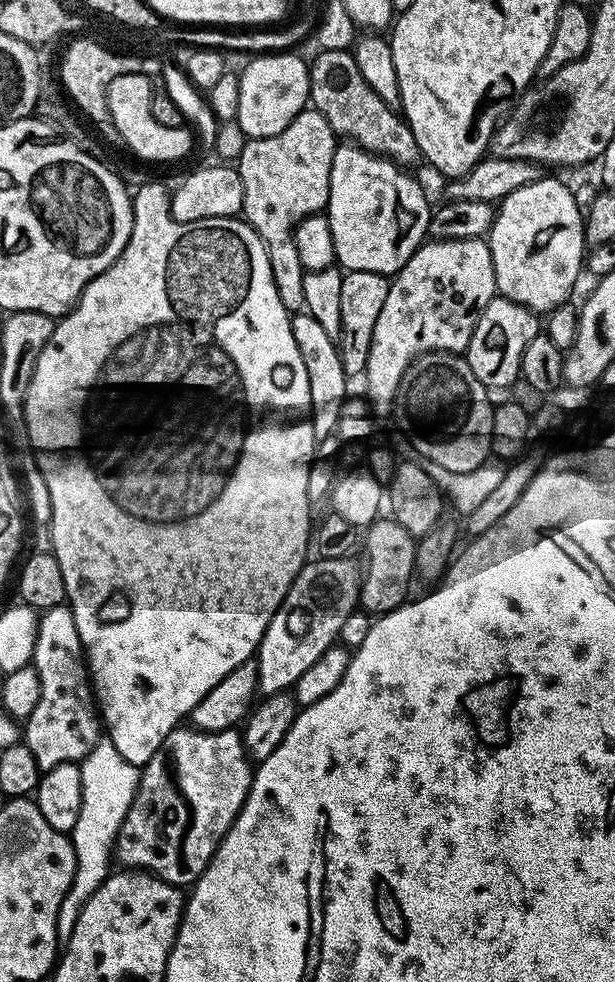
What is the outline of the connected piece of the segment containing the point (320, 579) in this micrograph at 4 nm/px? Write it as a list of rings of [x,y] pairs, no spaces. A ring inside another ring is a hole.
[[[332,556],[329,560],[309,559],[305,563],[289,586],[274,618],[270,618],[262,634],[262,642],[256,650],[254,659],[258,666],[258,692],[261,697],[289,691],[296,685],[298,678],[302,678],[302,674],[306,674],[306,670],[310,670],[310,666],[314,666],[314,662],[318,662],[318,658],[322,658],[322,654],[326,654],[326,650],[337,643],[342,624],[352,612],[357,611],[361,579],[361,565],[357,561],[355,564],[352,560],[343,560],[340,556]]]

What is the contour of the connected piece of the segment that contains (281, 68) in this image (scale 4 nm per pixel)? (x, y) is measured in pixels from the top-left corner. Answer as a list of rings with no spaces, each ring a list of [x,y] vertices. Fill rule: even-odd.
[[[280,50],[275,54],[260,54],[245,66],[244,72],[239,73],[240,89],[238,90],[238,108],[235,120],[240,124],[246,137],[257,140],[278,134],[290,126],[290,122],[299,112],[304,111],[310,100],[310,68],[303,64],[293,53]]]

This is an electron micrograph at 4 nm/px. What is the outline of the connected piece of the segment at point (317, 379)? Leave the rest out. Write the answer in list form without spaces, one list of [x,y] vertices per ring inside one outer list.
[[[307,314],[292,316],[294,342],[298,342],[298,354],[302,354],[302,366],[306,366],[306,378],[310,382],[310,419],[317,441],[333,435],[340,427],[340,415],[346,397],[349,395],[350,377],[342,370],[342,358],[337,341],[319,322]]]

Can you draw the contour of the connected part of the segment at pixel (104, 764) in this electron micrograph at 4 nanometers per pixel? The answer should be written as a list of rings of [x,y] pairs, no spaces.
[[[102,738],[90,750],[85,760],[79,761],[82,778],[82,810],[78,814],[78,822],[70,833],[70,839],[76,855],[76,869],[70,890],[66,890],[66,898],[62,898],[62,906],[58,906],[58,922],[56,923],[56,939],[66,942],[74,930],[74,922],[78,922],[78,914],[82,906],[102,886],[102,882],[110,875],[108,863],[113,863],[116,835],[134,802],[136,788],[140,785],[141,769],[135,768],[127,760],[125,753],[114,746],[106,738]]]

